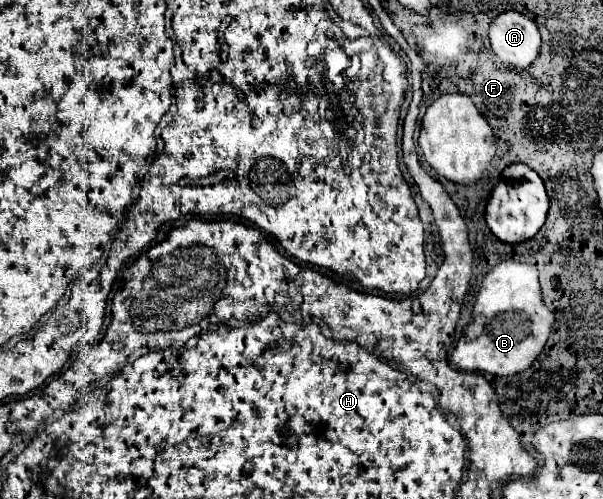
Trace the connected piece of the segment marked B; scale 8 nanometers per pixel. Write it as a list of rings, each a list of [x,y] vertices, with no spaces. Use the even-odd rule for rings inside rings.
[[[502,261],[482,281],[476,295],[476,313],[486,315],[484,333],[472,341],[458,341],[452,351],[452,363],[460,371],[514,375],[526,371],[542,353],[554,327],[554,313],[544,305],[538,271],[534,265],[518,261]]]

